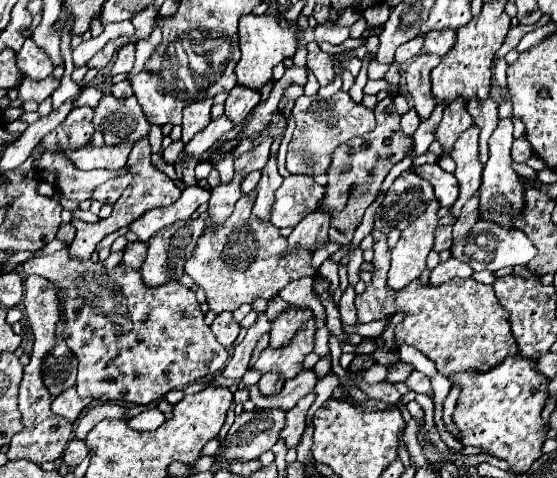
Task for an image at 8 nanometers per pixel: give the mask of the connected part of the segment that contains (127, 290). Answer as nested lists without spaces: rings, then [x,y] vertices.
[[[59,250],[47,256],[37,256],[23,262],[25,274],[37,274],[49,280],[59,298],[59,310],[65,318],[63,338],[69,350],[79,360],[77,374],[77,392],[79,396],[89,396],[99,400],[101,396],[113,402],[125,404],[151,404],[165,396],[169,390],[183,390],[187,384],[193,384],[201,378],[215,376],[223,370],[229,354],[215,340],[209,326],[203,322],[201,306],[195,300],[195,292],[181,286],[177,280],[171,284],[145,288],[139,270],[117,264],[111,272],[103,262],[93,260],[75,260],[67,250]]]

